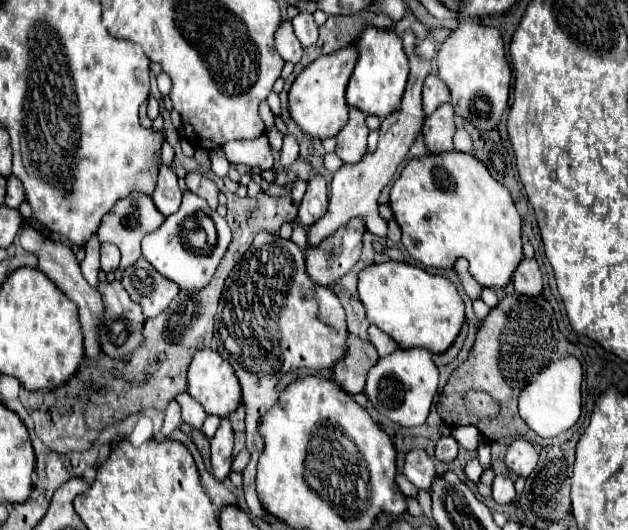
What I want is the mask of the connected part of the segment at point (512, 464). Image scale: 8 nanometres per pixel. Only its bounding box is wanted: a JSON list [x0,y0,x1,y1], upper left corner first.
[504,439,538,477]

